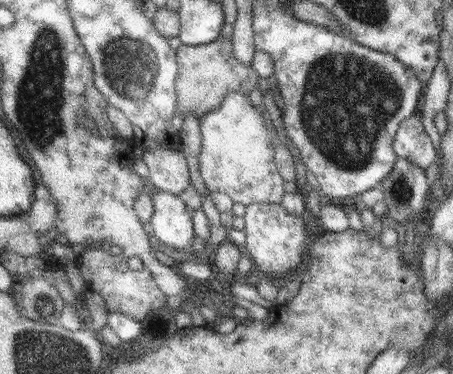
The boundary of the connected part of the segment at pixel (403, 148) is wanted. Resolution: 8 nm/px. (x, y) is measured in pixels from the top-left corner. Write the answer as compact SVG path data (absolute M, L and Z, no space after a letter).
M414 115L403 119L392 142L392 151L420 169L426 169L436 161L433 143L423 130L421 119Z

